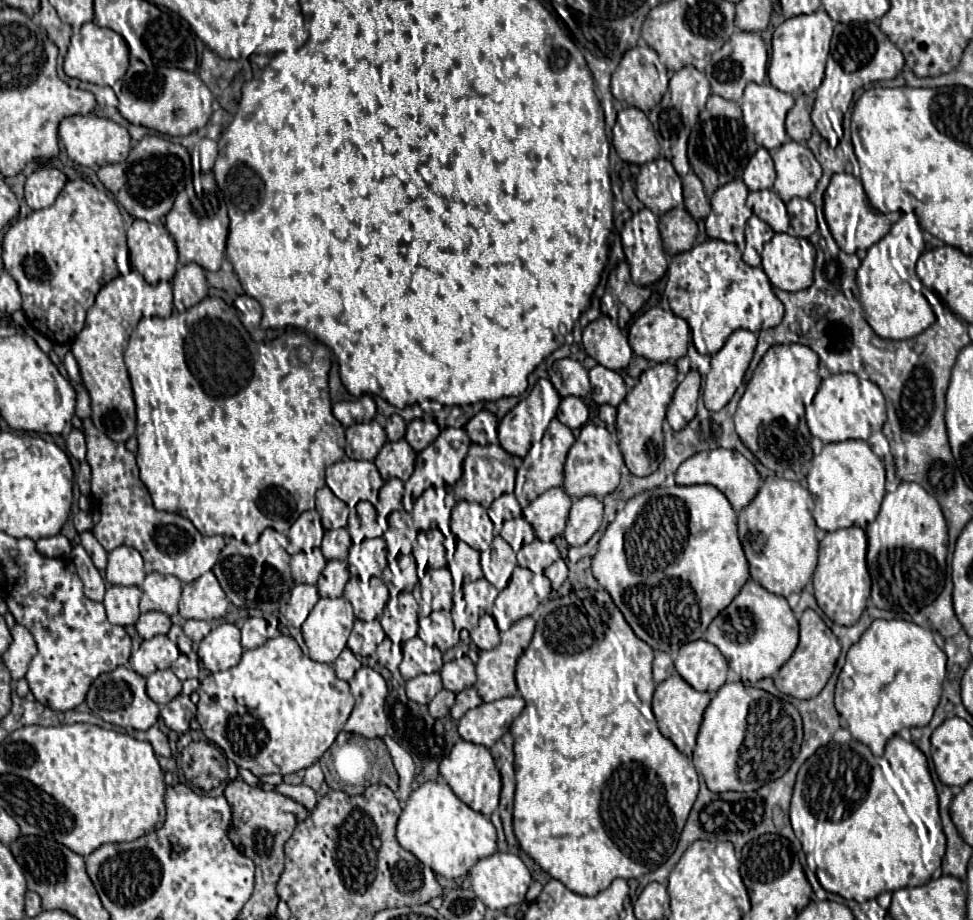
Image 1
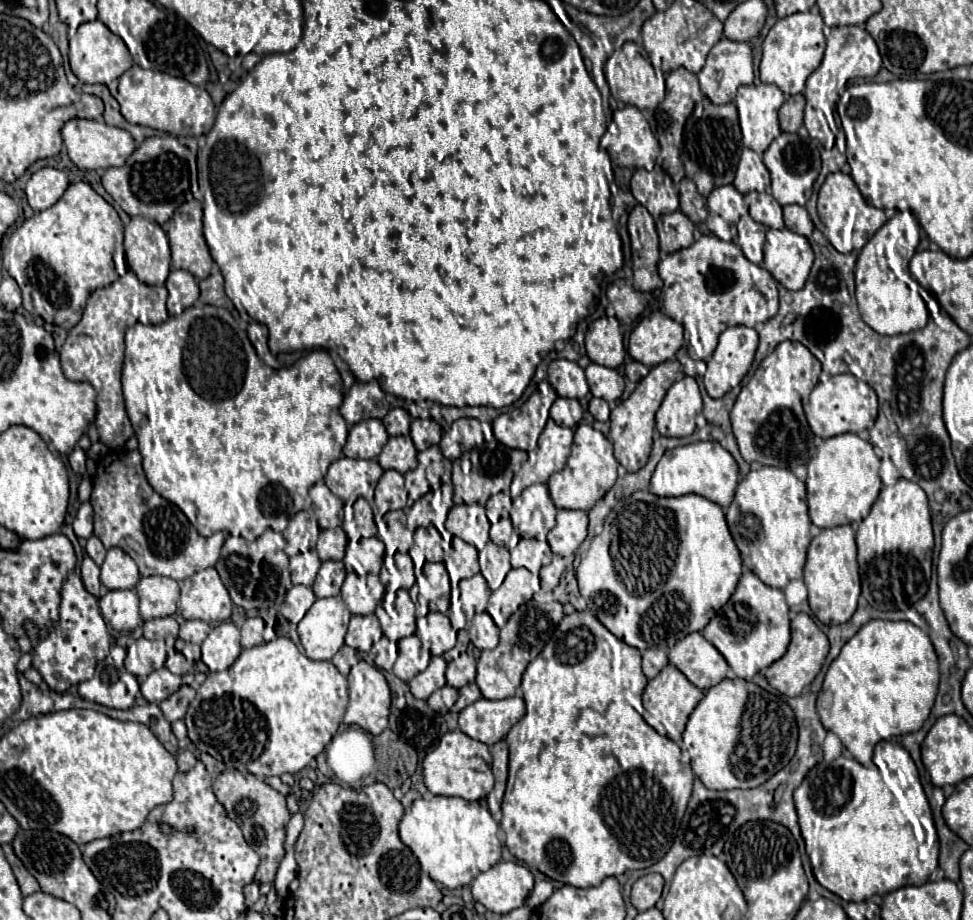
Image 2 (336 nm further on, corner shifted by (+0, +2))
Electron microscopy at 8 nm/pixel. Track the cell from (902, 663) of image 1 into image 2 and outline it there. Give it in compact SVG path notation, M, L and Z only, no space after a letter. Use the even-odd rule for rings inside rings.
M869 620L857 630L857 634L845 642L841 654L831 662L823 688L817 696L817 712L825 730L833 732L843 746L853 754L863 766L871 762L873 748L879 740L893 736L905 736L917 732L927 720L931 706L937 696L939 686L939 664L935 648L929 636L911 622L891 622L891 620Z

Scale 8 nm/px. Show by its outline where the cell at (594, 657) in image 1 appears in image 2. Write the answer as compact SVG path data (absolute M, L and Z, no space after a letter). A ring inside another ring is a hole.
M581 610L565 616L557 626L555 634L541 650L541 654L527 666L521 680L523 698L527 704L527 714L509 730L507 744L509 744L509 782L503 798L503 818L501 828L505 832L505 846L509 852L527 864L527 868L537 868L551 880L571 884L577 888L591 888L599 886L607 876L619 876L627 870L639 870L655 864L659 858L667 854L673 844L675 832L681 824L683 812L687 808L691 788L693 788L693 772L691 766L681 764L681 750L679 746L657 734L639 714L645 712L641 704L641 694L645 690L645 676L641 672L641 654L635 654L637 648L627 646L619 638L615 638L591 612Z

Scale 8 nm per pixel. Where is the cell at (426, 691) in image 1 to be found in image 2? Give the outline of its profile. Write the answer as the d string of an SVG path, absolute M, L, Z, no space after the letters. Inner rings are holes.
M433 656L427 670L419 672L415 678L409 680L411 694L415 698L427 700L435 690L445 686L445 668L447 668L445 660L441 656Z

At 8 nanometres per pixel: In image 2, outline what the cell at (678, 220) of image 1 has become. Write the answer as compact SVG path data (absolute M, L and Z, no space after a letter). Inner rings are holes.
M681 210L663 215L655 224L661 252L670 254L693 244L695 224Z

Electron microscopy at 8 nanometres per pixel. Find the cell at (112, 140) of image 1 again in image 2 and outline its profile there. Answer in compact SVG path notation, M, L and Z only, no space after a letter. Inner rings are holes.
M73 118L63 126L61 134L63 134L63 142L67 146L69 158L79 170L105 170L111 166L123 166L127 162L129 154L133 154L133 150L135 150L135 140L127 130L109 126L103 120Z

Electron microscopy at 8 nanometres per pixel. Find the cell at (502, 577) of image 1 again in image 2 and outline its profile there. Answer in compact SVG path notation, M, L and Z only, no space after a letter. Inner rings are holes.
M487 542L485 550L479 552L479 564L481 564L481 574L491 590L497 590L505 580L507 572L511 570L507 548L497 546L493 542Z

